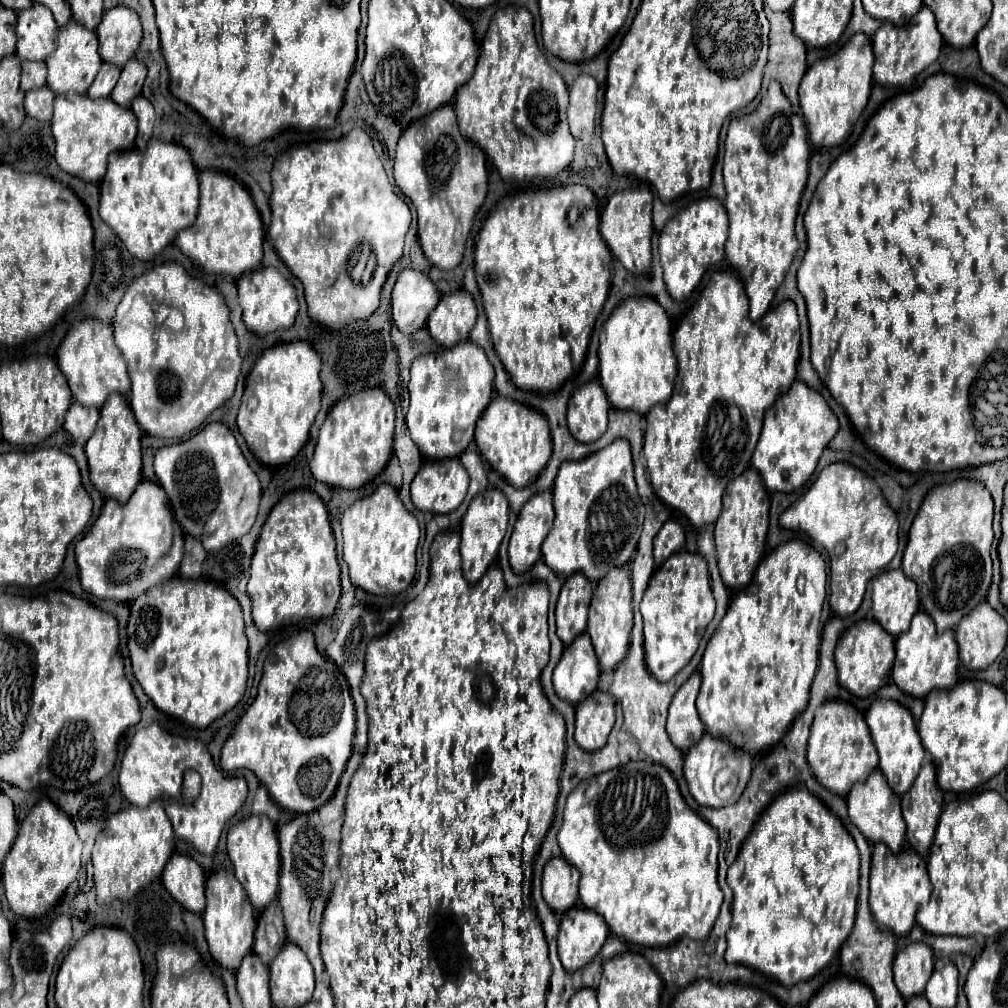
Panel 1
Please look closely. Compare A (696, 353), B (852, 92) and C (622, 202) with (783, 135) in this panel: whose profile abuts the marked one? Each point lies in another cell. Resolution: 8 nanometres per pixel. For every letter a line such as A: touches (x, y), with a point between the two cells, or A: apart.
A: touches (748, 298)
B: touches (806, 130)
C: apart

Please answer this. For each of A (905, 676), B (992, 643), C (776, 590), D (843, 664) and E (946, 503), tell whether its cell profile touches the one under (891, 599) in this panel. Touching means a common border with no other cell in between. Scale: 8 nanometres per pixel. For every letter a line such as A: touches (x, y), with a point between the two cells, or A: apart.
A: touches (909, 625)
B: apart
C: apart
D: touches (882, 627)
E: touches (916, 585)

